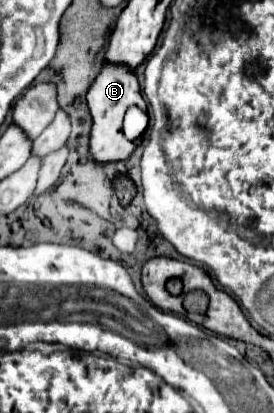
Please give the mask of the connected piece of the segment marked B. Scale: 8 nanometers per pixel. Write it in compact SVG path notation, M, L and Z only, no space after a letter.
M104 64L102 72L98 74L98 78L94 80L94 84L90 86L88 94L88 108L90 114L94 118L92 124L92 134L90 134L90 154L92 160L96 164L110 164L110 162L120 162L120 160L128 160L130 154L134 152L136 144L128 142L124 132L122 132L122 120L124 114L130 106L138 106L140 110L146 112L146 102L140 94L140 86L138 86L138 78L134 72L126 70L124 66L112 66L112 64Z

